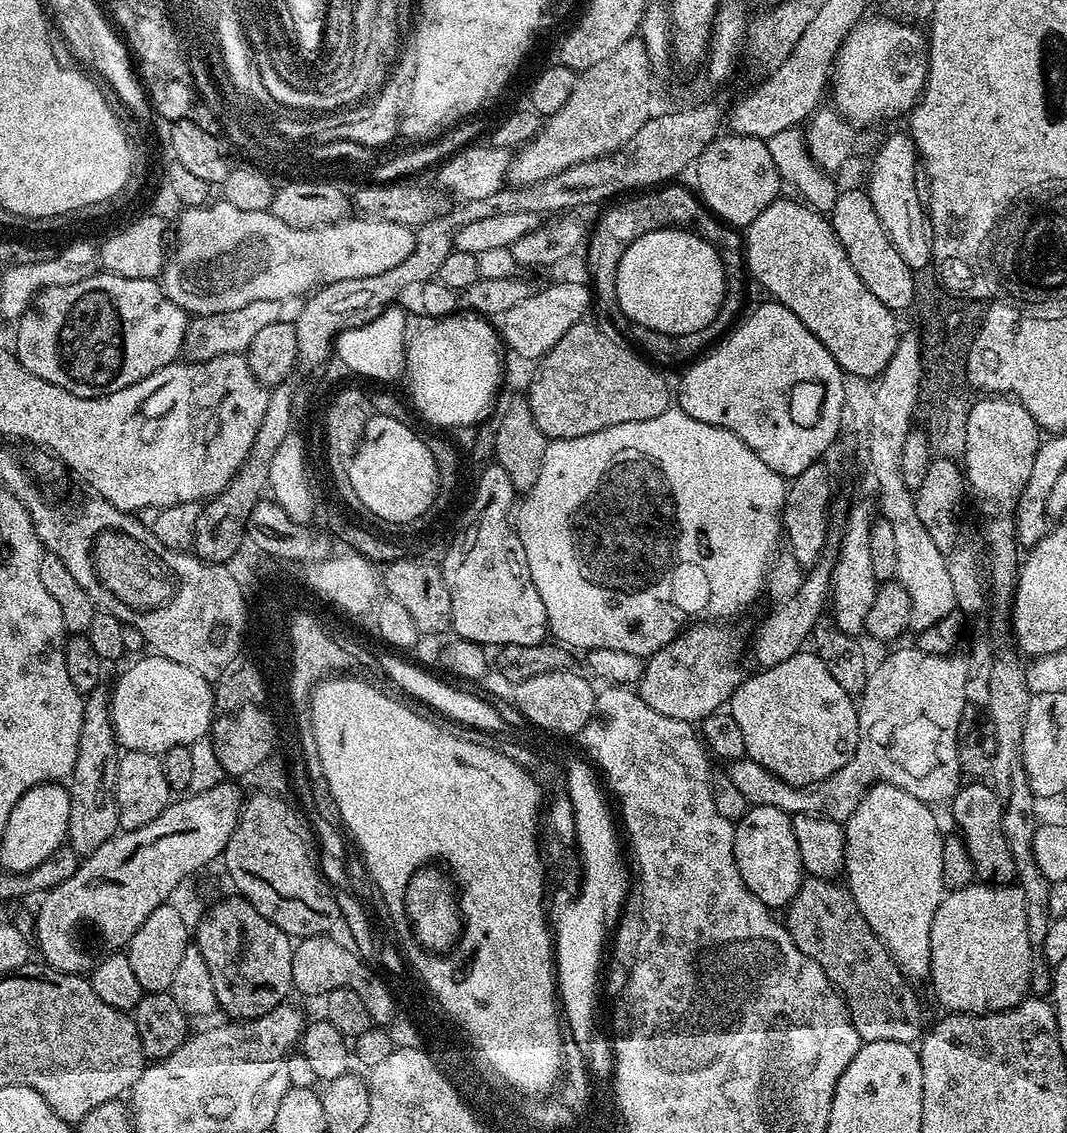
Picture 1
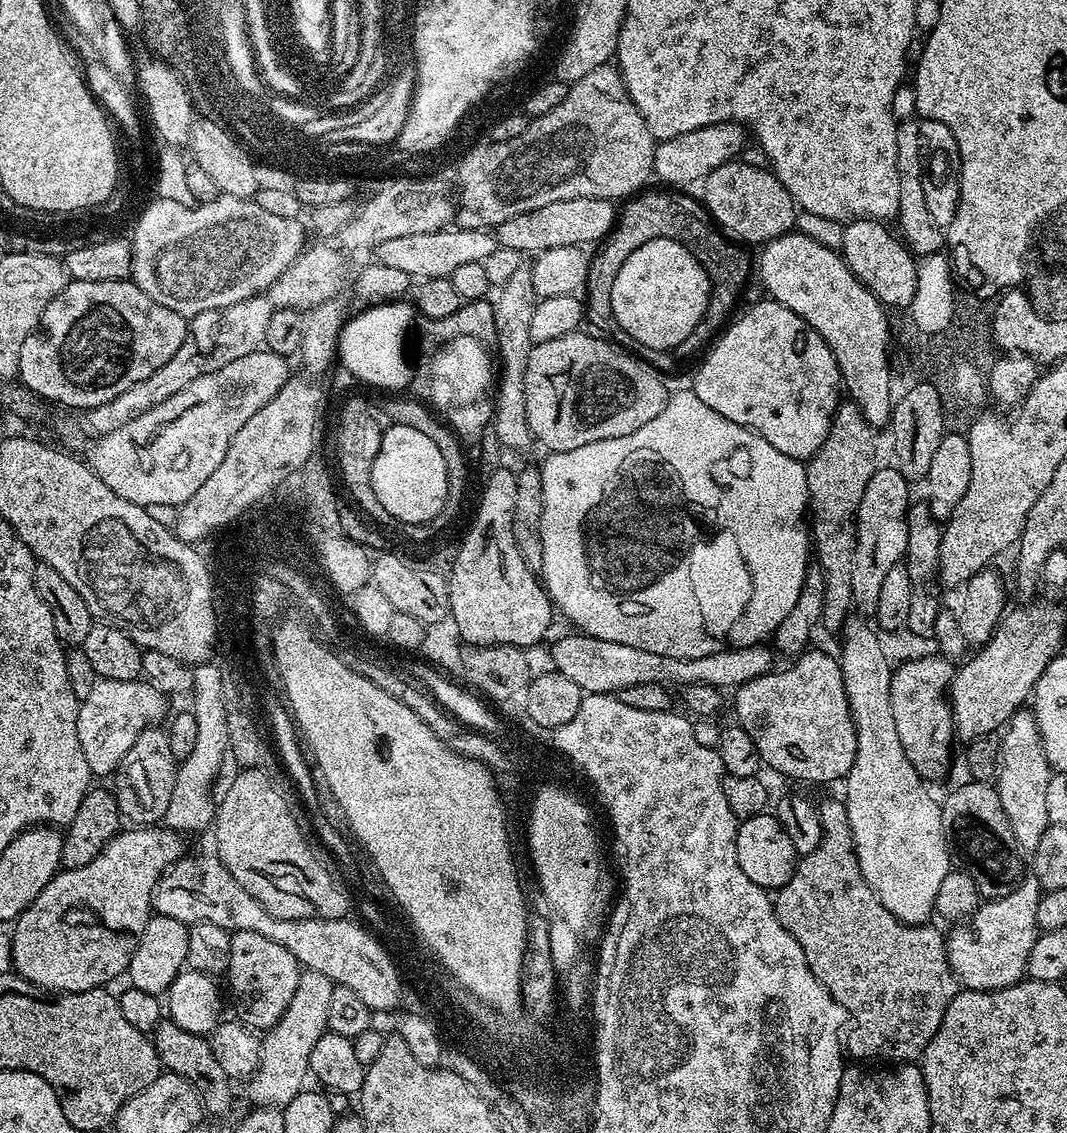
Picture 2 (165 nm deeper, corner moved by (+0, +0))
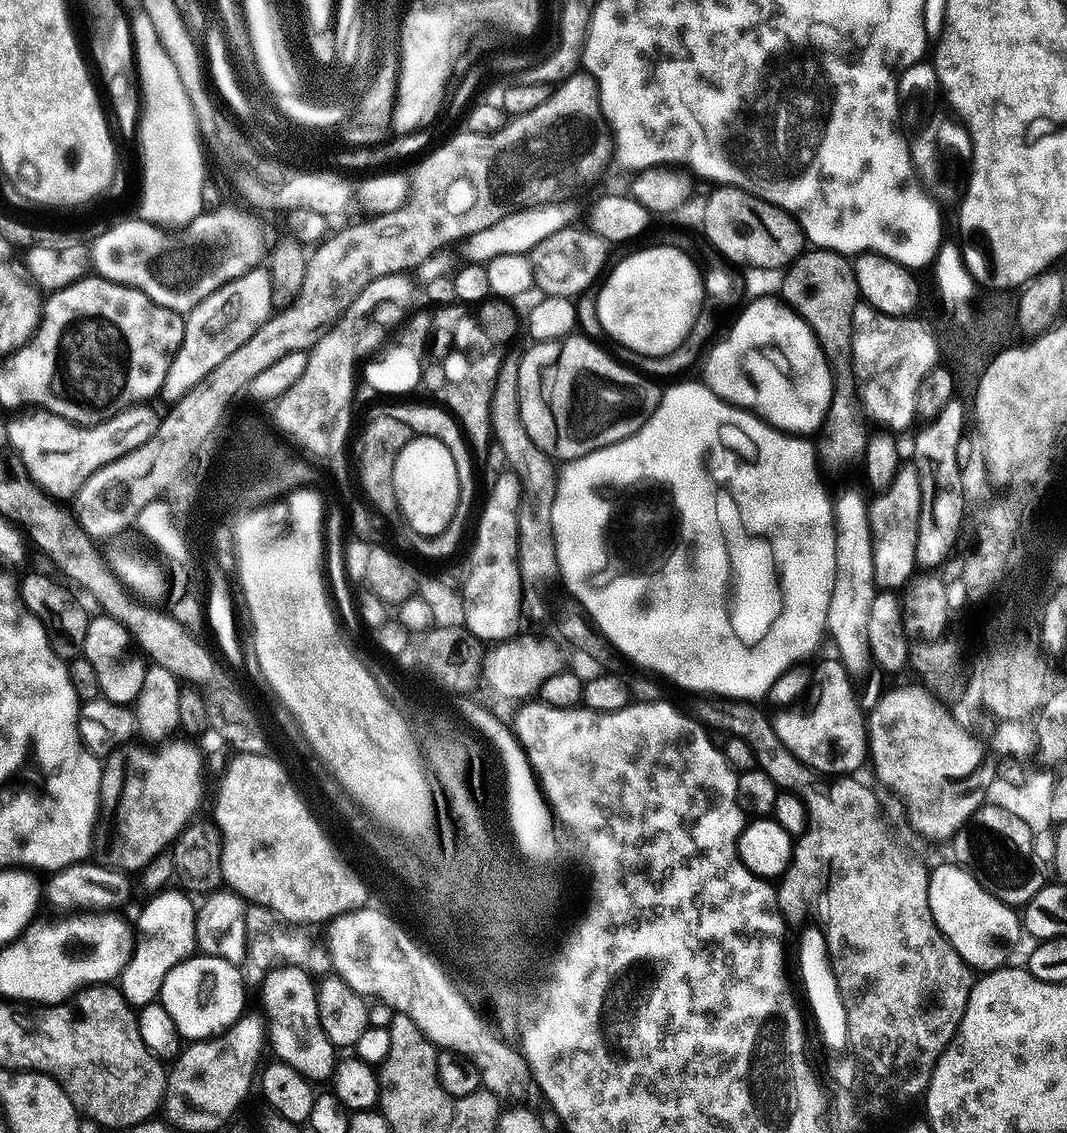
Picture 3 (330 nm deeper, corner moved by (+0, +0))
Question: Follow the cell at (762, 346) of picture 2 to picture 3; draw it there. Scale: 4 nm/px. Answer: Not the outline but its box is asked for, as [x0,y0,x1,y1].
[702,296,832,437]

